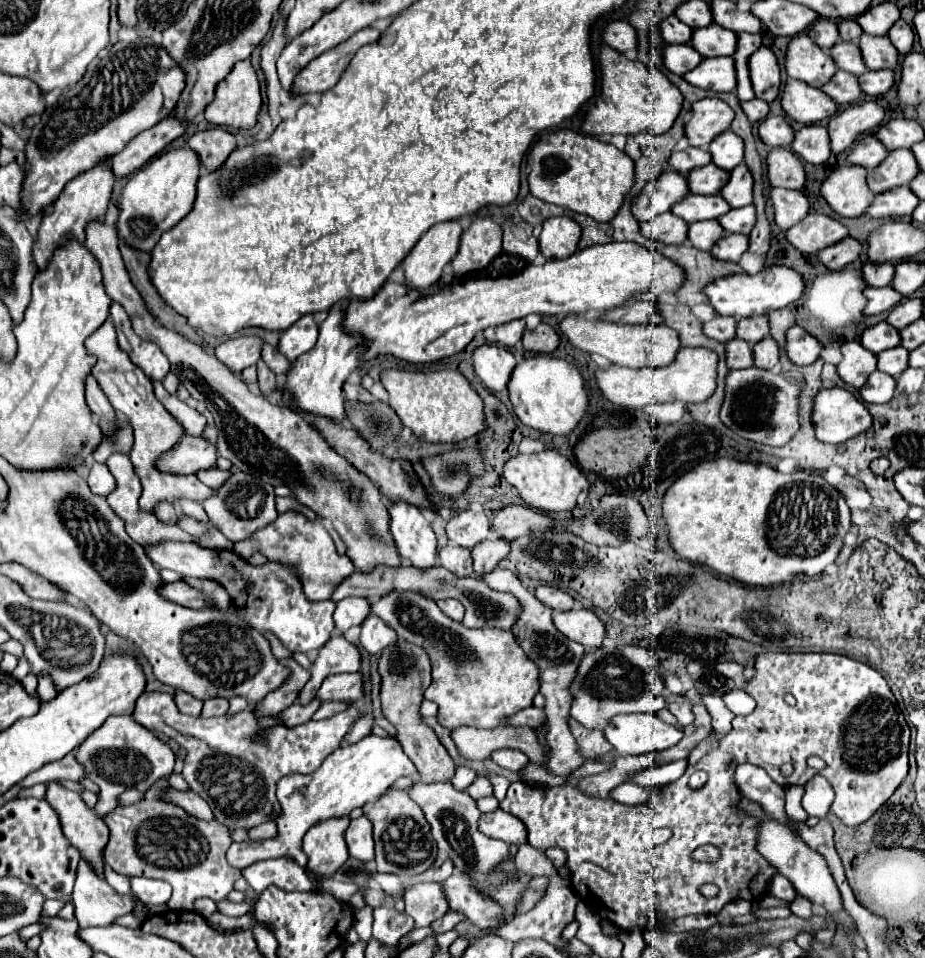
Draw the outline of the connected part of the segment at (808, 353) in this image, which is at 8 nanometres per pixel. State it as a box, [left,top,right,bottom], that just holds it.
[785,326,823,366]

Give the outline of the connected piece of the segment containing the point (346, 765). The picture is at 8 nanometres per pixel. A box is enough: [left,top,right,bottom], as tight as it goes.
[227,736,415,866]

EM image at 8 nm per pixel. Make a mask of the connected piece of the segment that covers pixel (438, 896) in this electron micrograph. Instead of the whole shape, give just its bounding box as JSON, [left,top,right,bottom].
[405,884,447,926]

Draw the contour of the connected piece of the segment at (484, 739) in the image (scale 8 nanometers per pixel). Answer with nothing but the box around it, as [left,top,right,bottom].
[451,726,543,762]

